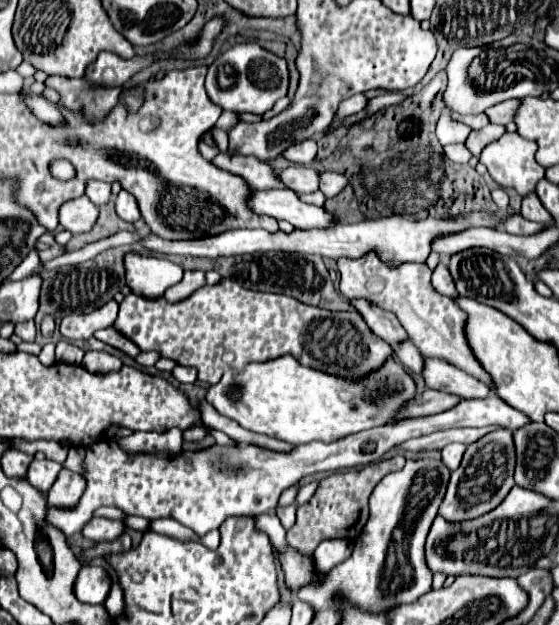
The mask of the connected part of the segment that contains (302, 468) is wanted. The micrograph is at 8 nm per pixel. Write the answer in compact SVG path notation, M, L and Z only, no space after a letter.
M492 394L484 400L458 402L452 410L434 416L408 418L396 424L362 430L350 434L348 438L340 438L340 442L310 442L294 446L290 452L276 452L254 444L240 444L234 448L216 444L202 452L182 452L176 458L164 460L146 454L126 454L124 450L120 450L116 440L96 442L85 455L83 476L88 486L80 502L72 508L48 506L46 524L54 526L66 536L72 536L82 532L86 522L90 522L94 510L98 510L100 506L116 506L128 516L142 516L148 520L178 520L180 524L192 528L196 534L204 536L206 532L218 528L228 516L258 516L274 510L278 496L308 474L336 472L338 468L344 470L376 462L388 450L410 438L462 426L500 426L514 432L526 424L530 424L530 418L524 418L520 410L512 410L512 406L500 402L500 398Z

